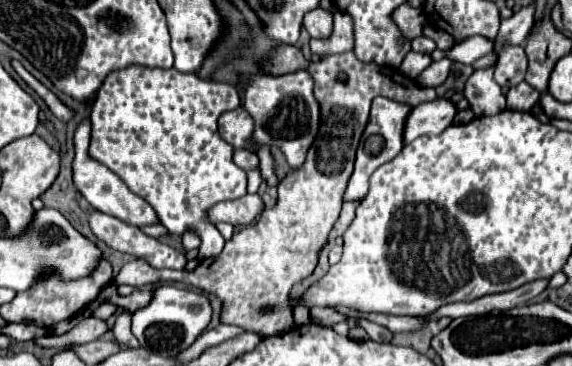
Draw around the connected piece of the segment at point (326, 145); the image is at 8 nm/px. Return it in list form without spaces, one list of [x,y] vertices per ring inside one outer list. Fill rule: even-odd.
[[[278,44],[258,66],[270,76],[282,76],[298,70],[304,70],[312,76],[314,96],[322,114],[316,142],[310,146],[304,164],[280,180],[276,206],[264,210],[256,226],[236,232],[234,238],[226,242],[218,258],[214,258],[214,262],[206,260],[198,264],[194,272],[152,268],[152,284],[180,280],[198,286],[204,292],[216,294],[222,300],[220,320],[224,324],[256,330],[256,334],[264,338],[278,336],[294,328],[294,316],[292,310],[288,310],[290,290],[294,284],[302,282],[314,272],[318,252],[326,244],[326,238],[340,216],[342,194],[354,170],[356,148],[360,144],[364,126],[368,124],[372,100],[376,96],[386,96],[394,102],[414,108],[422,102],[436,100],[438,96],[434,88],[418,86],[408,76],[404,82],[404,74],[400,74],[400,70],[360,62],[352,52],[326,54],[320,58],[320,62],[306,62],[296,46]],[[340,72],[348,74],[346,82],[338,80]],[[272,304],[276,304],[276,310],[268,310],[268,314],[264,314],[264,306]]]

